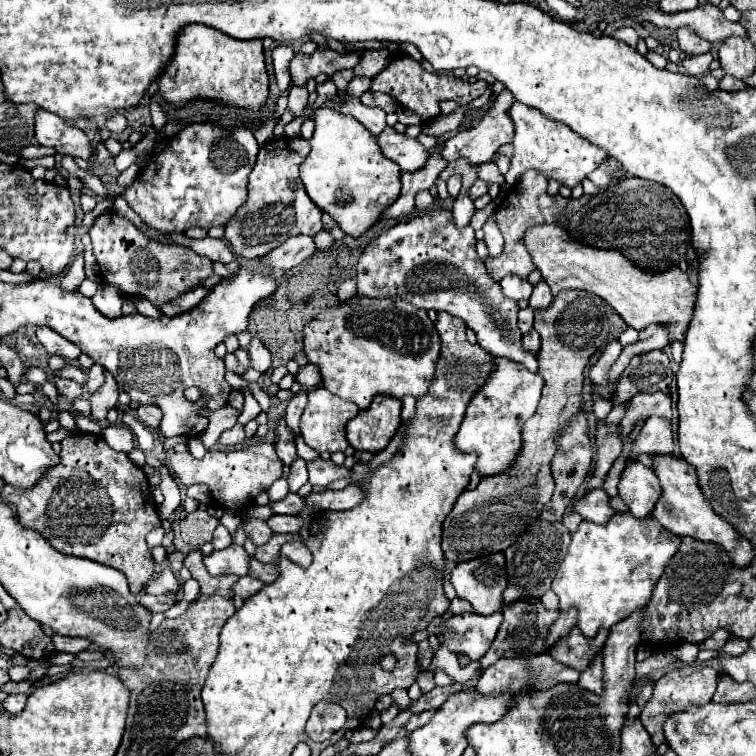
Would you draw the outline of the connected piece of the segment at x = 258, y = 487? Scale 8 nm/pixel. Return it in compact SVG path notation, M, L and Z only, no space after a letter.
M268 442L244 446L240 450L208 450L202 460L196 460L190 452L176 452L170 458L170 468L178 482L182 482L186 488L192 484L206 484L214 502L230 512L238 512L282 476L282 462L274 450L274 444Z

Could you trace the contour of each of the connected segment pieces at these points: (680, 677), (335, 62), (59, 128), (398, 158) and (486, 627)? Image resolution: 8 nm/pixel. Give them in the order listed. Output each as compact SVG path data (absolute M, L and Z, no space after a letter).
M686 664L684 668L676 668L668 674L664 674L656 686L654 686L654 694L652 698L648 700L648 704L642 708L642 714L640 714L640 720L644 724L644 728L648 730L650 738L652 738L652 744L654 746L660 746L664 742L664 732L662 732L662 726L666 722L666 716L670 712L676 712L676 710L684 710L688 704L694 704L694 706L702 706L706 702L712 700L712 694L718 686L718 672L710 666L698 666L698 664Z
M316 50L314 54L296 54L290 62L290 76L294 86L306 86L310 78L320 74L332 76L342 68L354 68L360 60L360 54L338 54L334 50Z
M42 108L36 114L36 140L42 146L52 146L58 154L80 156L84 160L92 152L90 140L82 130Z
M390 126L376 140L382 148L382 154L386 158L394 160L404 172L420 170L428 162L428 158L432 156L432 152L426 150L416 138L408 138L406 134L398 134Z
M494 612L488 616L480 614L454 614L444 630L444 646L448 646L454 654L462 652L472 660L480 660L486 650L492 646L496 632L502 622L502 612Z

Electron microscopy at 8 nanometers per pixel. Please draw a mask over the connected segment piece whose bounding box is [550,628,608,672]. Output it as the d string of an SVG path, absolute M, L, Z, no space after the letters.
M572 628L568 636L556 640L556 644L550 648L550 654L554 660L568 664L574 670L582 672L590 666L592 658L596 658L602 652L606 640L608 640L608 630L600 630L596 634L596 638L588 640L588 638L584 638L584 634L580 630Z

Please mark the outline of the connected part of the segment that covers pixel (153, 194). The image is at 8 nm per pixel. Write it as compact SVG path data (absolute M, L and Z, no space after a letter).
M192 124L162 152L148 158L138 178L120 194L144 224L160 232L186 232L188 228L226 226L246 202L246 180L254 168L258 142L244 126L224 128L220 124Z

